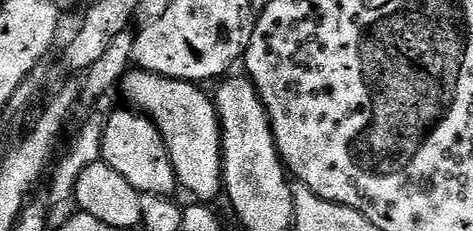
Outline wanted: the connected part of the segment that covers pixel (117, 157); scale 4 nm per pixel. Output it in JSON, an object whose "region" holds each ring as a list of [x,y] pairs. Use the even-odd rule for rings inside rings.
{"region":[[[134,111],[115,112],[103,124],[102,163],[108,164],[129,186],[145,194],[174,197],[177,181],[169,150],[155,125]]]}

